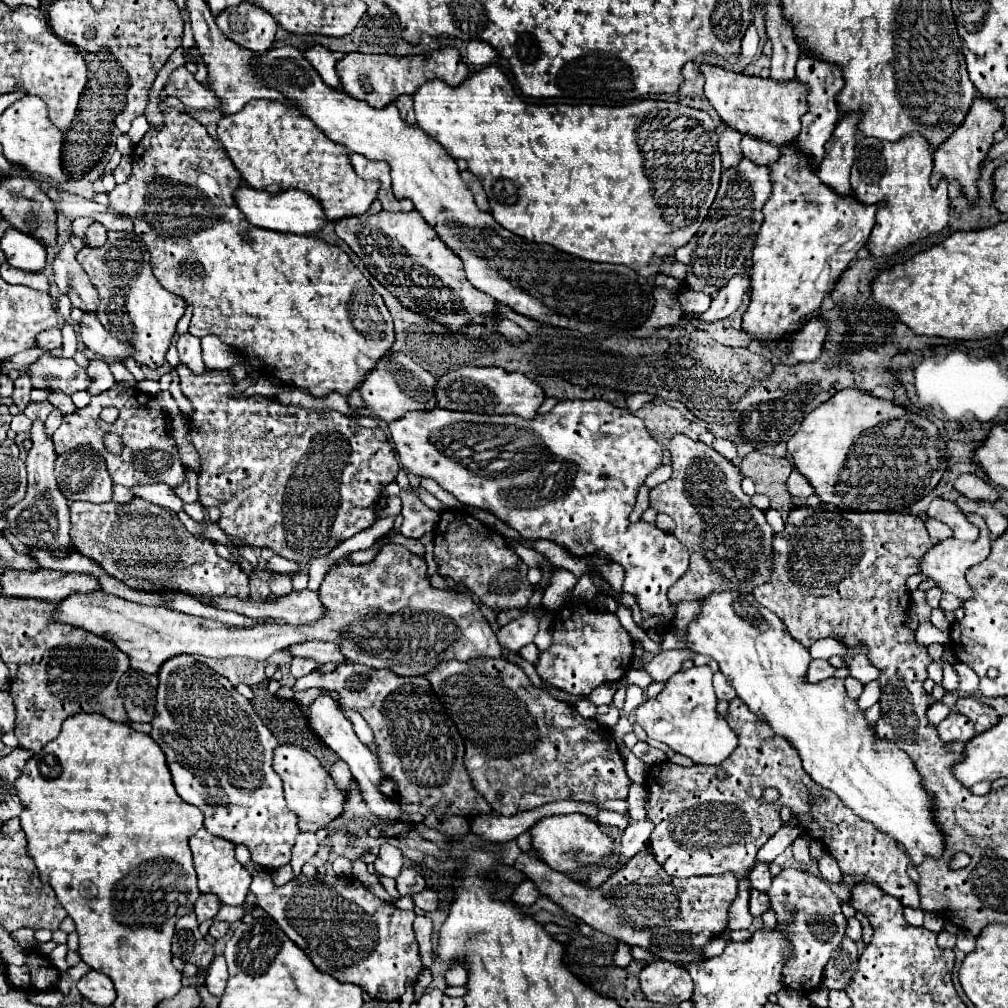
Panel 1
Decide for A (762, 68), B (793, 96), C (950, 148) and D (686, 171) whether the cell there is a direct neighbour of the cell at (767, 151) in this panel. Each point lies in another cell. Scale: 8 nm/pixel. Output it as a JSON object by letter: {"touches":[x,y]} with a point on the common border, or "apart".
{"A":"apart","B":{"touches":[761,139]},"C":"apart","D":"apart"}

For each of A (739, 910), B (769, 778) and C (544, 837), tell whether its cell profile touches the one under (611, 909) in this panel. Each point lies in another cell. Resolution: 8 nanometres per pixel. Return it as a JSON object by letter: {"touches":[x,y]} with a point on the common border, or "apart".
{"A":{"touches":[730,905]},"B":{"touches":[687,877]},"C":{"touches":[545,861]}}

